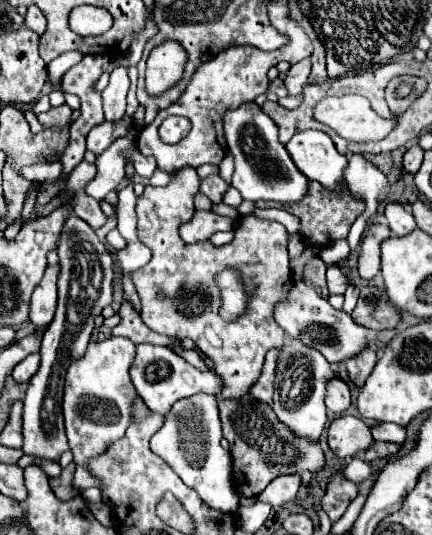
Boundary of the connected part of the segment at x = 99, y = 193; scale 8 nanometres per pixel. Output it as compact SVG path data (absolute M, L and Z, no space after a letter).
M131 130L129 136L115 140L103 154L97 156L97 176L85 186L85 192L95 198L95 200L103 200L107 196L107 192L115 190L115 186L121 182L121 178L125 176L125 160L121 158L121 150L131 148L135 142L137 130Z

